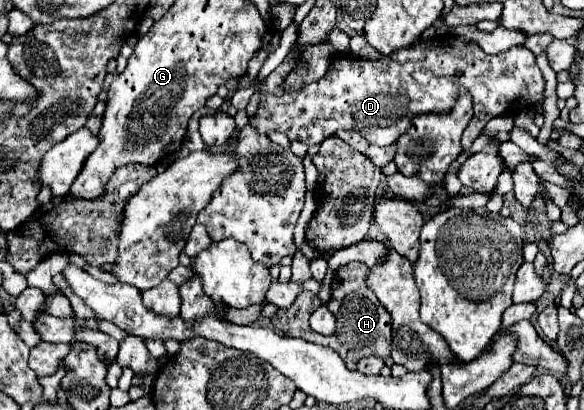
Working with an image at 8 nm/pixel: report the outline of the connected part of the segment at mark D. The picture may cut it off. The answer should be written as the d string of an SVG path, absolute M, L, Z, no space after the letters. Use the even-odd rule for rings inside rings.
M451 34L435 36L431 40L419 40L415 46L407 50L399 50L391 56L381 56L377 60L359 58L353 54L333 54L333 60L329 64L329 70L323 80L301 86L299 92L285 92L283 96L261 96L257 112L249 118L251 124L259 130L259 134L267 134L269 130L279 130L287 134L289 140L299 140L305 144L321 144L325 138L333 136L337 130L355 130L355 132L367 132L367 142L375 146L389 146L393 144L407 126L411 126L411 118L415 114L427 114L427 112L447 112L455 104L455 98L459 94L459 88L467 88L473 96L473 108L475 118L469 124L469 138L463 138L463 150L469 150L473 140L481 134L483 126L503 112L513 110L527 110L535 104L541 104L545 100L543 88L545 80L541 76L539 66L535 64L535 56L531 50L523 46L511 48L507 54L489 56L485 54L479 44L475 42L463 42ZM311 88L327 90L331 94L315 94Z

